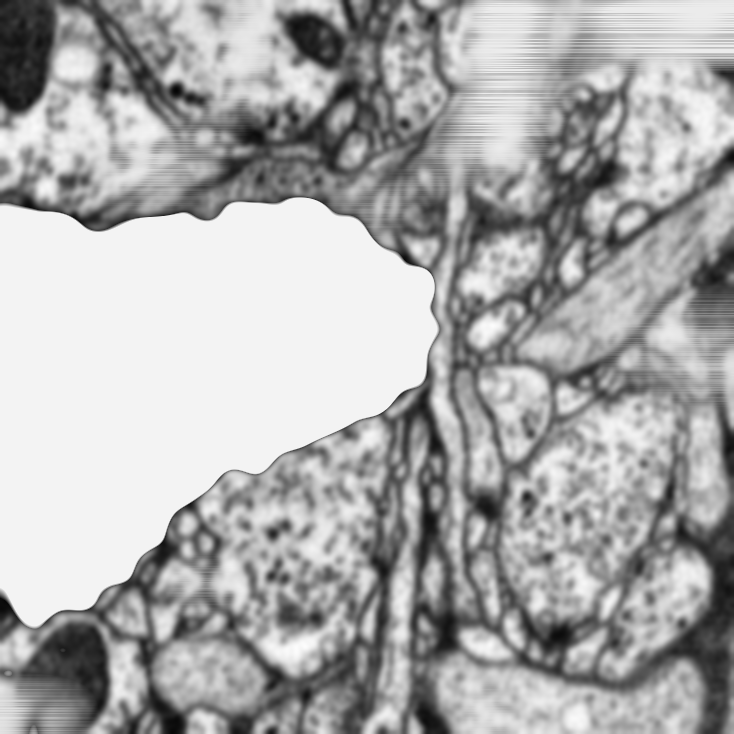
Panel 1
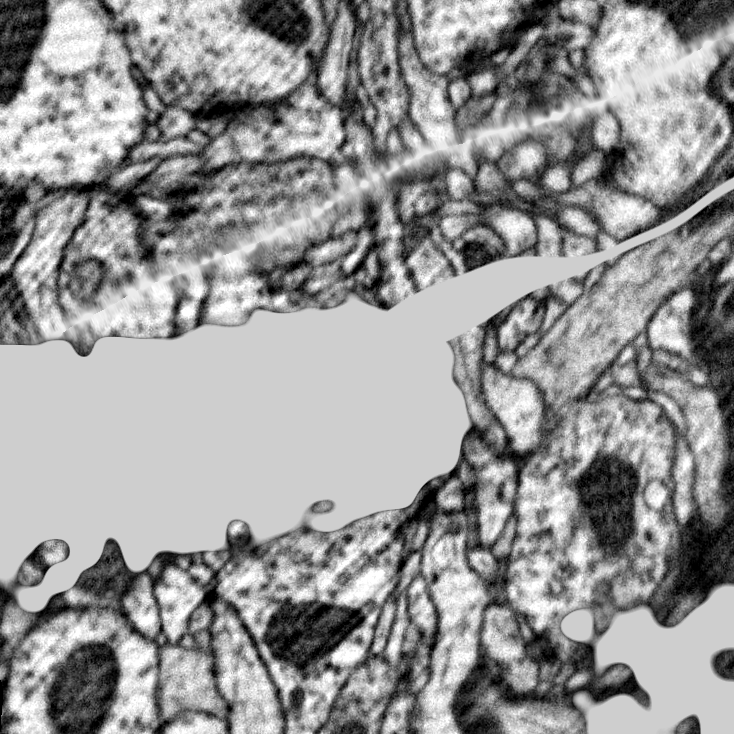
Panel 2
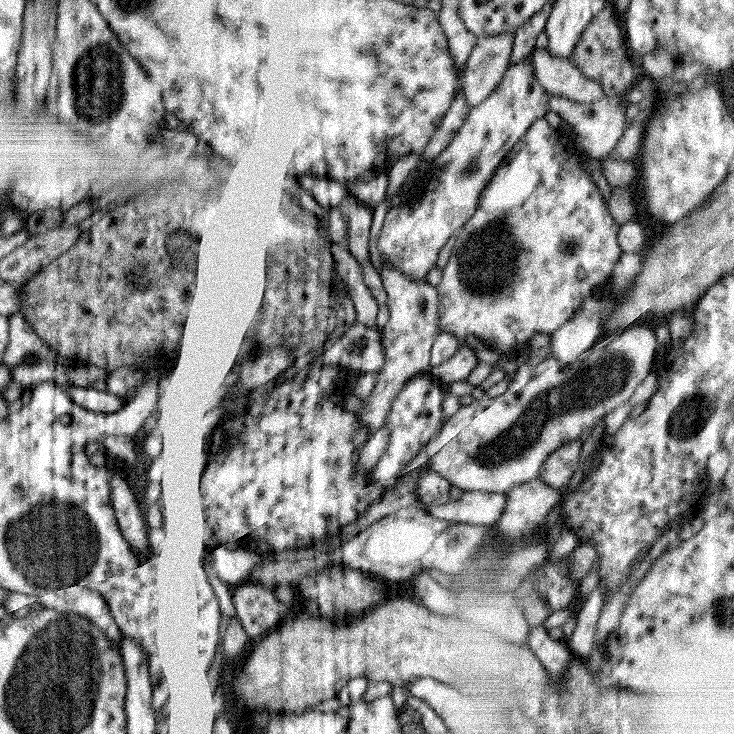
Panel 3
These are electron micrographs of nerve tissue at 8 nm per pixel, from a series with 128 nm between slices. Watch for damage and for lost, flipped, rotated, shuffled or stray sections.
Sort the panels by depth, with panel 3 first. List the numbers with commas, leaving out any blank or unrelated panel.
3, 1, 2

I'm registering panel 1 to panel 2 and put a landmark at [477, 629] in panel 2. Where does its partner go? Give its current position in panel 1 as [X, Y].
[461, 614]

